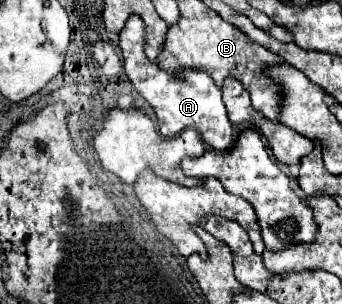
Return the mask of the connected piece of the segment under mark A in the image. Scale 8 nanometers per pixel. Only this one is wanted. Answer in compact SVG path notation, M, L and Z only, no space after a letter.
M130 16L120 32L120 50L124 56L124 70L134 88L154 108L160 124L160 132L168 138L192 128L218 152L226 152L234 146L234 126L228 120L226 106L222 102L222 90L210 80L206 72L182 72L180 76L168 76L158 64L152 64L144 54L144 22L140 16Z

